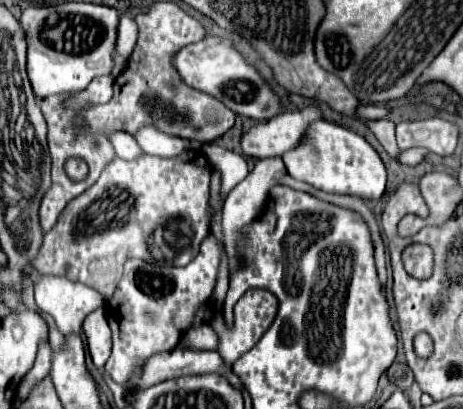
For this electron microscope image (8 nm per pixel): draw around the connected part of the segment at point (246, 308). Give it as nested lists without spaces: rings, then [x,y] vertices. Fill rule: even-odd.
[[[248,290],[234,307],[234,328],[226,328],[222,316],[216,314],[214,320],[210,320],[212,322],[210,326],[220,336],[220,344],[216,348],[220,352],[220,356],[228,364],[232,364],[242,352],[250,350],[262,338],[262,334],[270,328],[272,320],[276,318],[276,312],[278,312],[278,300],[276,300],[276,296],[272,296],[272,292],[268,292],[268,290]]]

